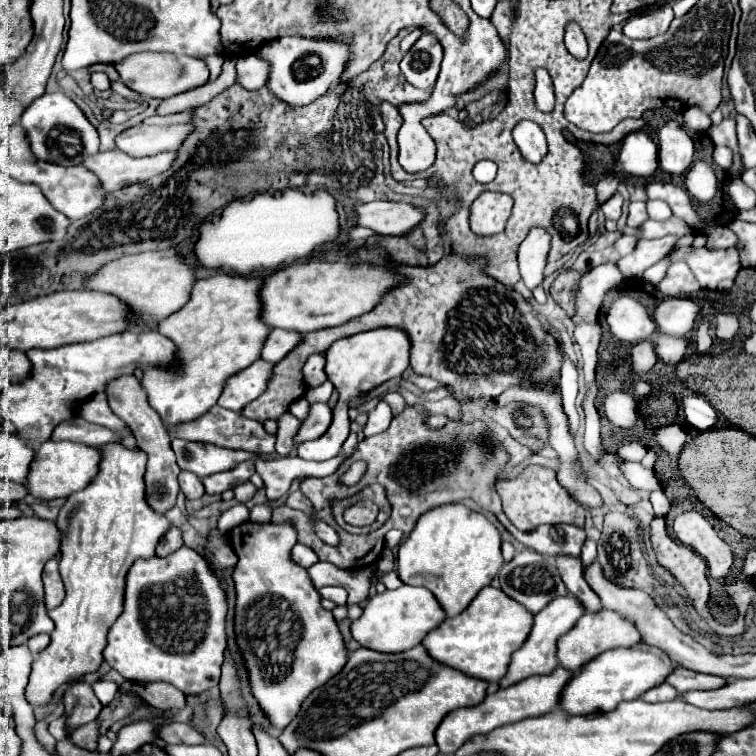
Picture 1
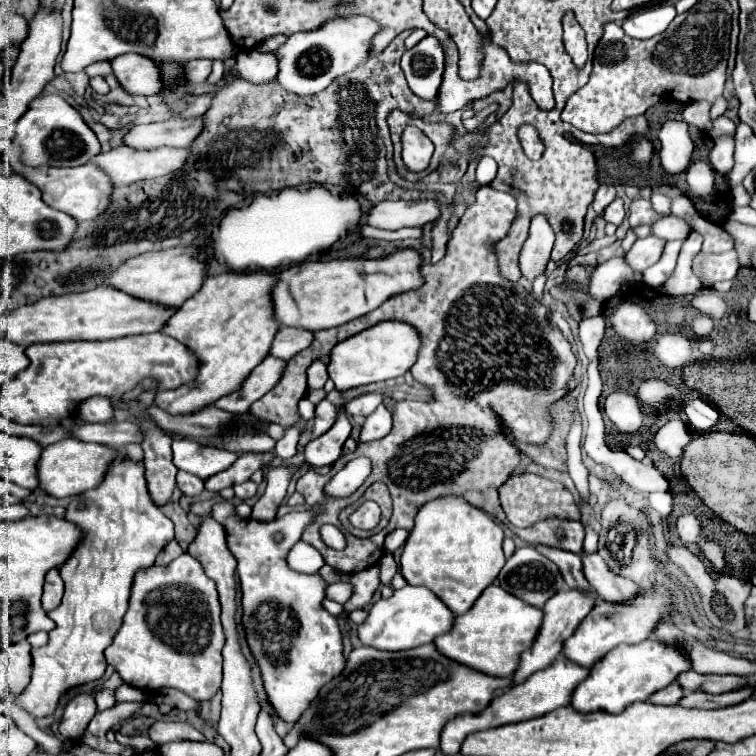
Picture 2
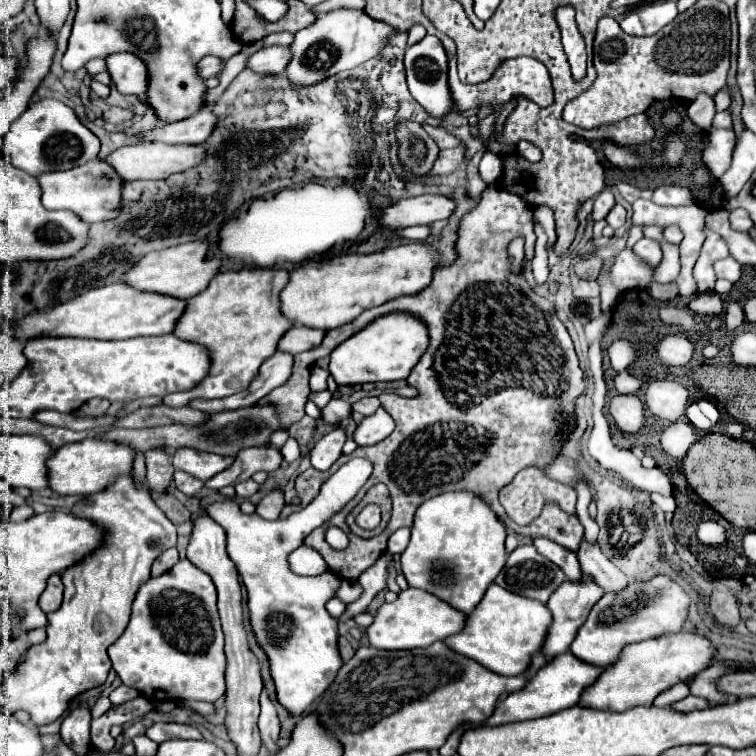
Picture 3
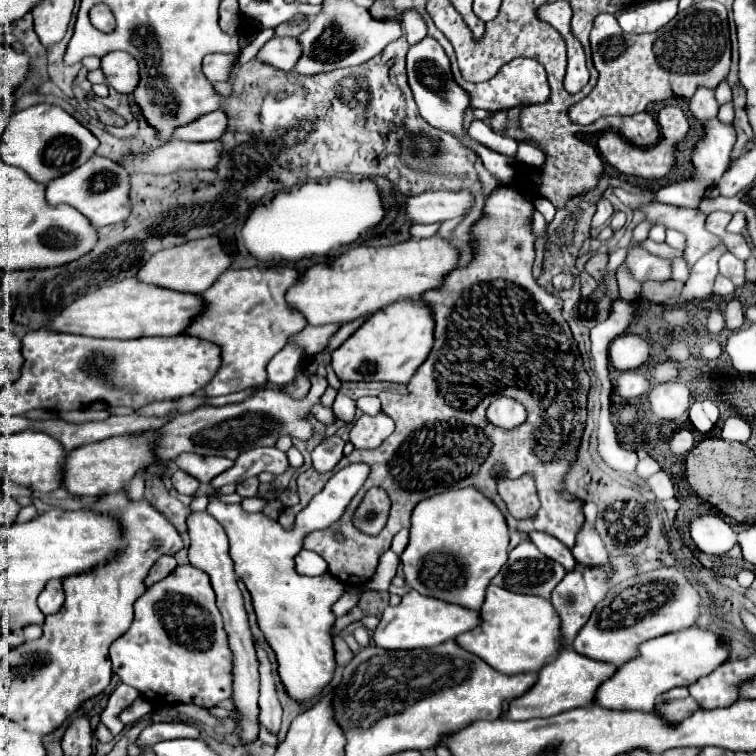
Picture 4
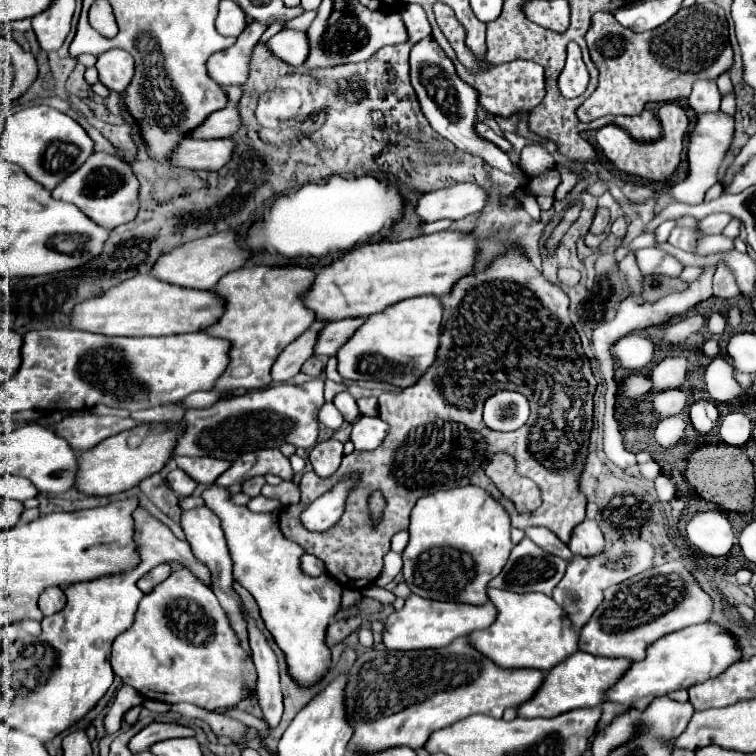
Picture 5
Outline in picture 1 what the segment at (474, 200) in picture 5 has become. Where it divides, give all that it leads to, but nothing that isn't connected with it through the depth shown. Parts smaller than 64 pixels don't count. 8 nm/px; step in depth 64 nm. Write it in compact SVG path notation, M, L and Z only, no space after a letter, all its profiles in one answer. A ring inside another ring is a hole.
M368 202L356 204L352 210L358 226L370 228L384 236L402 236L424 216L416 206L404 202Z

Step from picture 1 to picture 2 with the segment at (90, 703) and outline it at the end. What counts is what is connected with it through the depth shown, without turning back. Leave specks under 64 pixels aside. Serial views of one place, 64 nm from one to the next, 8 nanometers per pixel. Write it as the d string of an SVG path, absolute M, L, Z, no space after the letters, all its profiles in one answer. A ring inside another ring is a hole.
M80 692L74 698L68 700L68 704L64 706L64 716L60 722L60 734L72 742L76 742L80 738L80 734L84 732L84 728L88 726L88 722L94 718L96 714L96 700L92 694L88 692Z

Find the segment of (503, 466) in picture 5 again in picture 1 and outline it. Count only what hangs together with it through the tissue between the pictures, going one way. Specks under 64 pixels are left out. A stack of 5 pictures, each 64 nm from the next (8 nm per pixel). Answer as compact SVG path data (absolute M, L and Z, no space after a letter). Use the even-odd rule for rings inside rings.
M526 466L516 478L498 480L496 492L502 498L504 514L518 530L534 530L540 524L572 524L584 528L586 510L570 498L570 494L558 484L556 472L544 466Z

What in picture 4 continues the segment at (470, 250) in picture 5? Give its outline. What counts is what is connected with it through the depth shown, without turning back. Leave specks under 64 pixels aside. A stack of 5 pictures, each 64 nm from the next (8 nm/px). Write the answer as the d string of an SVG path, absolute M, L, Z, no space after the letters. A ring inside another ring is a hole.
M436 236L426 240L406 240L384 248L354 246L332 262L306 268L296 284L288 288L286 302L292 310L298 310L310 326L346 324L398 300L420 298L426 290L438 288L442 278L456 266L458 252L448 240Z

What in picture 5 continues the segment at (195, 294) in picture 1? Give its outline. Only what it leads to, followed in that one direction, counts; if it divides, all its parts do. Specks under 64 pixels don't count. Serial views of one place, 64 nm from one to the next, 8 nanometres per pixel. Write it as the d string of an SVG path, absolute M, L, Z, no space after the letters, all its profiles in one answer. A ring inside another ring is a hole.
M246 266L220 278L220 284L212 290L224 300L224 314L218 324L204 328L208 336L224 338L232 344L230 362L224 374L216 380L216 392L230 390L258 390L268 386L270 368L276 356L300 334L304 334L314 322L314 314L304 308L298 294L310 288L314 270L300 266Z

